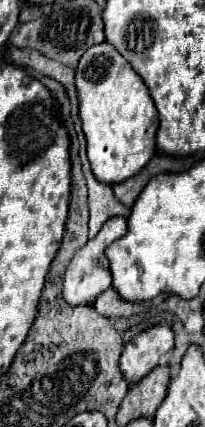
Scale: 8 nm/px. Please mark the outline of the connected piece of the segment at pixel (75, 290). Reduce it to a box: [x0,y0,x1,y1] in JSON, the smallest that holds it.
[63,217,127,307]

